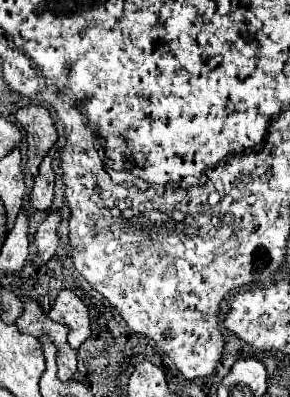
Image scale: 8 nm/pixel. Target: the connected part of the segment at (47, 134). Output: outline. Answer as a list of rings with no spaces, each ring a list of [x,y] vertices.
[[[25,105],[17,113],[17,123],[23,125],[27,137],[27,163],[29,171],[37,175],[37,169],[47,155],[47,151],[57,141],[57,129],[51,119],[51,113],[43,105]]]

